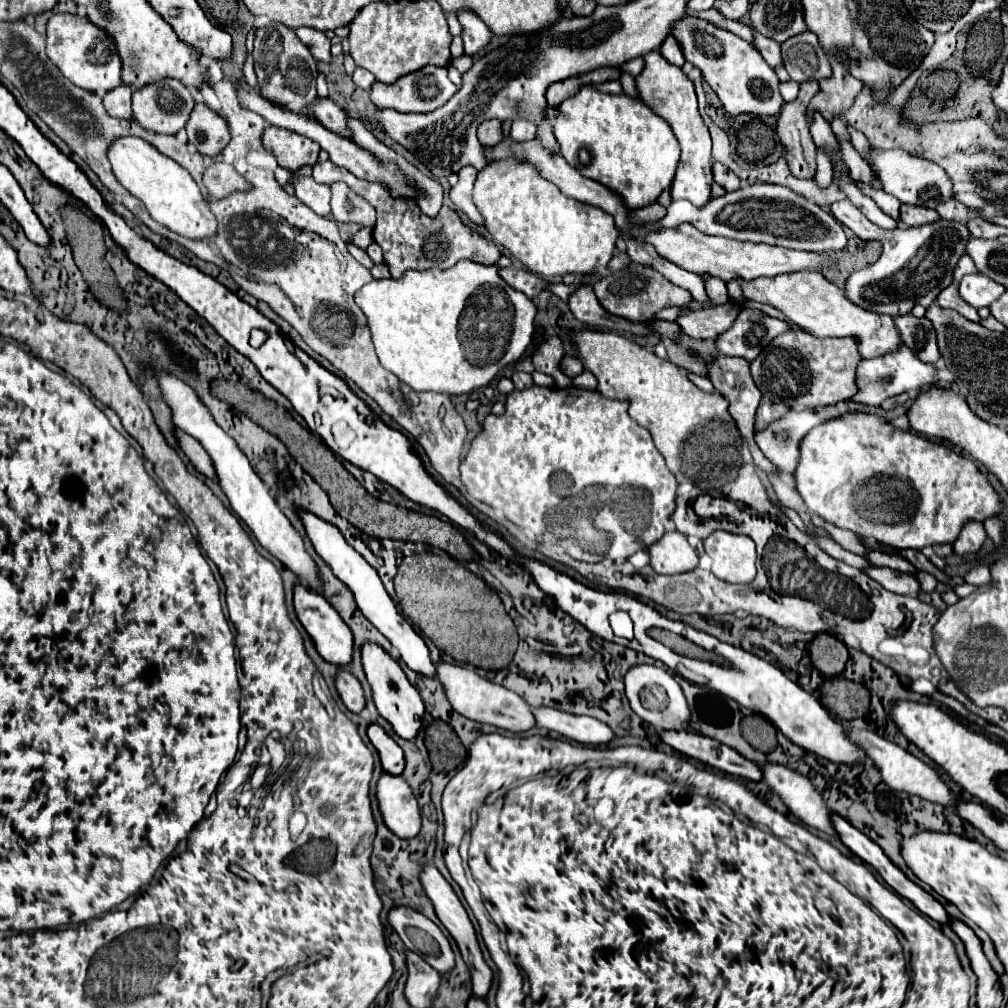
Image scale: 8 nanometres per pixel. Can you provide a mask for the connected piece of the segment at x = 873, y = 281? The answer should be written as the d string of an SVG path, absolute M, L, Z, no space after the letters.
M849 199L831 203L831 215L839 223L849 227L857 237L881 241L883 251L879 259L873 265L853 272L847 279L845 291L847 297L859 307L891 317L911 313L915 305L931 307L937 295L953 283L953 269L957 261L965 255L965 245L971 239L965 223L955 223L949 219L939 219L907 229L883 229L871 223Z

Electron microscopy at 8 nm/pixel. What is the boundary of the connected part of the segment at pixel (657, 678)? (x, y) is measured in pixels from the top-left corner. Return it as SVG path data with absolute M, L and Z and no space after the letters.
M635 665L625 675L625 693L629 699L631 709L649 725L653 725L657 731L681 731L683 723L689 721L691 711L687 705L687 699L675 681L675 677L655 665Z

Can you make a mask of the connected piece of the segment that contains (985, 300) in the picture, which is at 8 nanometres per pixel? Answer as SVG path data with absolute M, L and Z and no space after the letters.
M981 273L975 275L965 275L958 285L959 294L965 303L971 307L989 307L999 295L1003 295L1005 287L995 283L993 279L983 277Z

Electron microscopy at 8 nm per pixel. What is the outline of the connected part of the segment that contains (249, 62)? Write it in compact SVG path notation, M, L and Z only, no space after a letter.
M248 56L243 66L243 75L245 82L255 90L259 90L259 83L257 83L257 77L254 71L254 61L252 56Z

